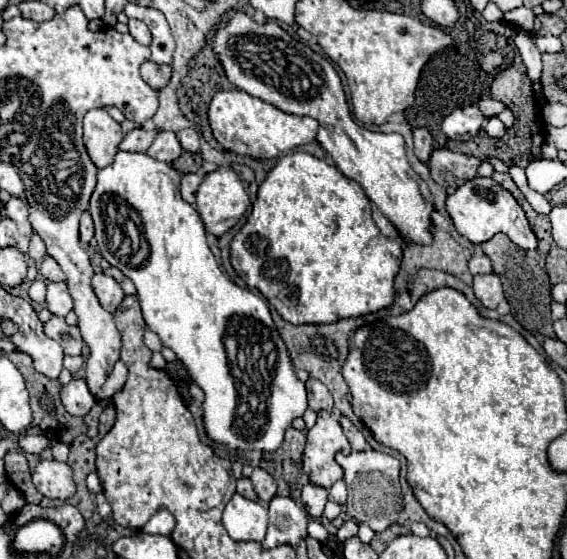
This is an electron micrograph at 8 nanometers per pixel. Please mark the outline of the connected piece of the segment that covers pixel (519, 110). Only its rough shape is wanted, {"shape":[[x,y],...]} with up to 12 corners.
{"shape":[[523,64],[491,82],[515,124],[499,140],[449,140],[449,148],[525,168],[541,158],[543,124]]}

